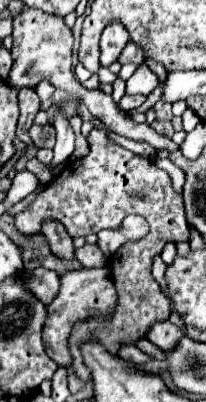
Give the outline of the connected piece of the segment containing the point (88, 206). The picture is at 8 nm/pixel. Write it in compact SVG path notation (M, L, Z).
M94 128L88 136L90 154L82 160L68 162L60 174L36 196L36 200L16 214L16 230L24 236L40 234L46 220L62 222L70 238L97 233L102 228L118 228L128 214L142 216L150 232L136 240L126 242L110 260L110 274L114 286L118 288L118 308L110 320L98 322L96 342L106 348L106 352L116 354L120 344L134 344L144 338L150 324L168 320L170 302L162 294L158 282L152 278L152 258L158 256L168 242L190 240L190 228L184 218L182 196L174 192L170 176L160 170L150 158L138 156L122 146L118 146L106 130Z

